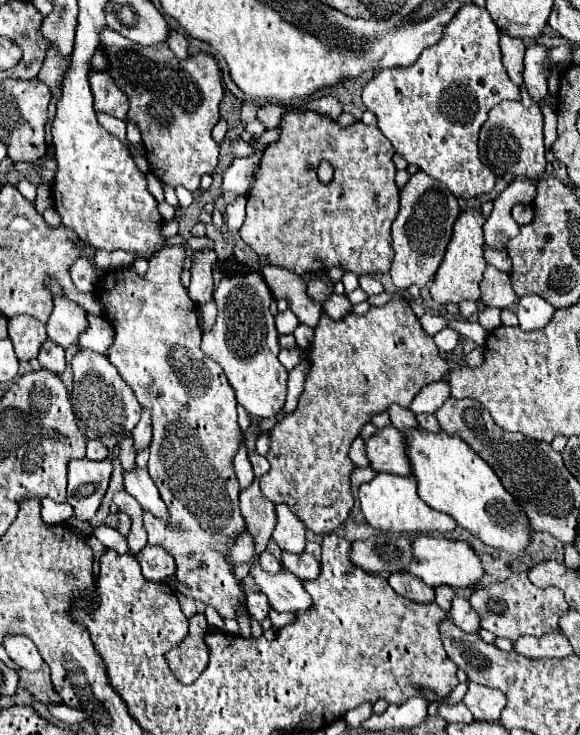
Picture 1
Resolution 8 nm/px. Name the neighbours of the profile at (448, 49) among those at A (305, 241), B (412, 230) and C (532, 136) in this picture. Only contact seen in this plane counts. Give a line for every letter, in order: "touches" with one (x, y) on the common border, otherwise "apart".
A: touches (386, 137)
B: touches (440, 182)
C: touches (482, 125)

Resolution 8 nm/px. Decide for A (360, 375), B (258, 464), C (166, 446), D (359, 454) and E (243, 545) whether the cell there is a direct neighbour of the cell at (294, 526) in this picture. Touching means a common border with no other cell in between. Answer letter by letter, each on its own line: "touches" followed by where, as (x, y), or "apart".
A: touches (293, 514)
B: apart
C: touches (276, 520)
D: apart
E: apart

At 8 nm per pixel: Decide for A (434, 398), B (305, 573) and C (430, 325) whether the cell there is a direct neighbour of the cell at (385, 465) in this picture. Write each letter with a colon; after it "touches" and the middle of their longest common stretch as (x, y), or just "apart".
A: apart
B: apart
C: apart

